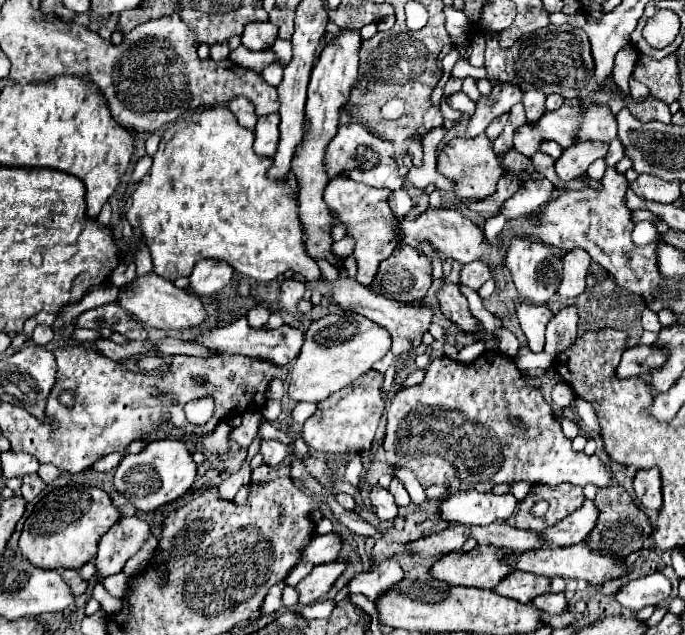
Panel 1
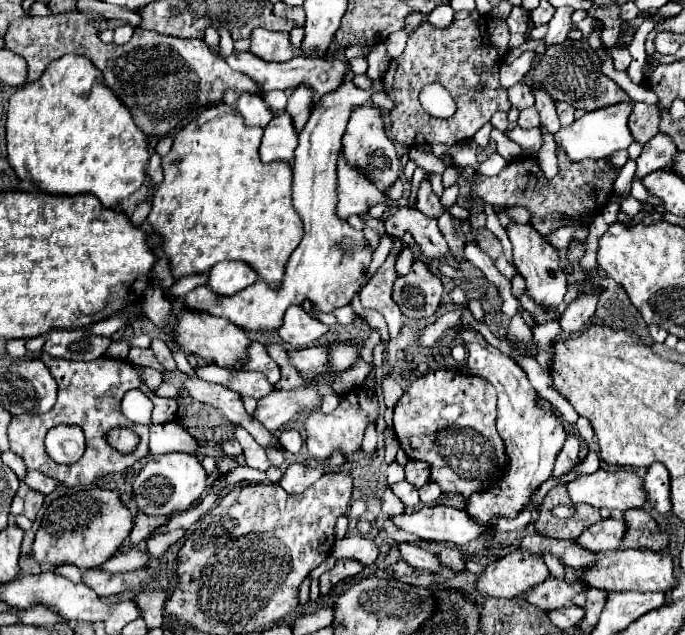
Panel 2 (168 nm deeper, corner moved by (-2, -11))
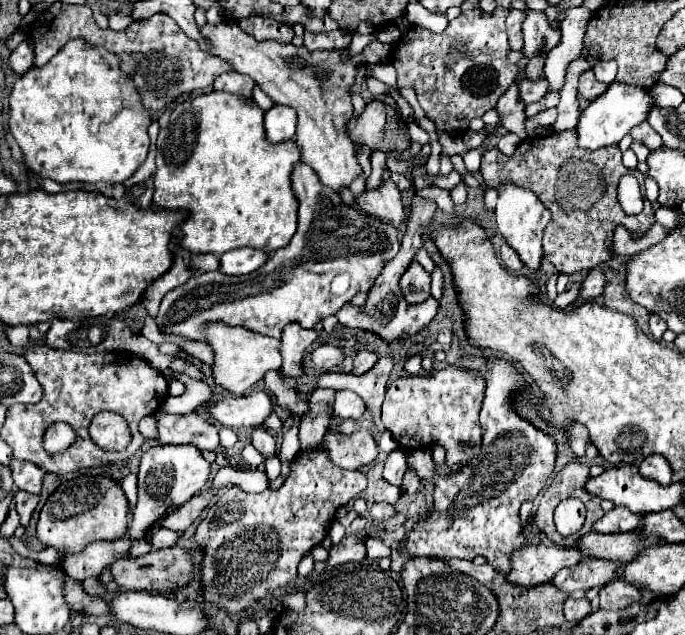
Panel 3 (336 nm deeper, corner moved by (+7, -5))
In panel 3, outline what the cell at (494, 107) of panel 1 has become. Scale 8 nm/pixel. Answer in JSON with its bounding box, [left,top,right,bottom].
[518,78,546,104]

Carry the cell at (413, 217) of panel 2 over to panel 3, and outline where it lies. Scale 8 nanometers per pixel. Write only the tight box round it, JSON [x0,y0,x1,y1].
[356,174,406,228]

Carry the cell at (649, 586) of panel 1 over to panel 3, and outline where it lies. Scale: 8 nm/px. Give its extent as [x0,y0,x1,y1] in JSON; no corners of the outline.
[596,580,640,610]

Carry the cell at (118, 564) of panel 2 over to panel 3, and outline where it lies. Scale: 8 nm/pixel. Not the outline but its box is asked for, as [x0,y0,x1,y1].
[150,528,180,550]

